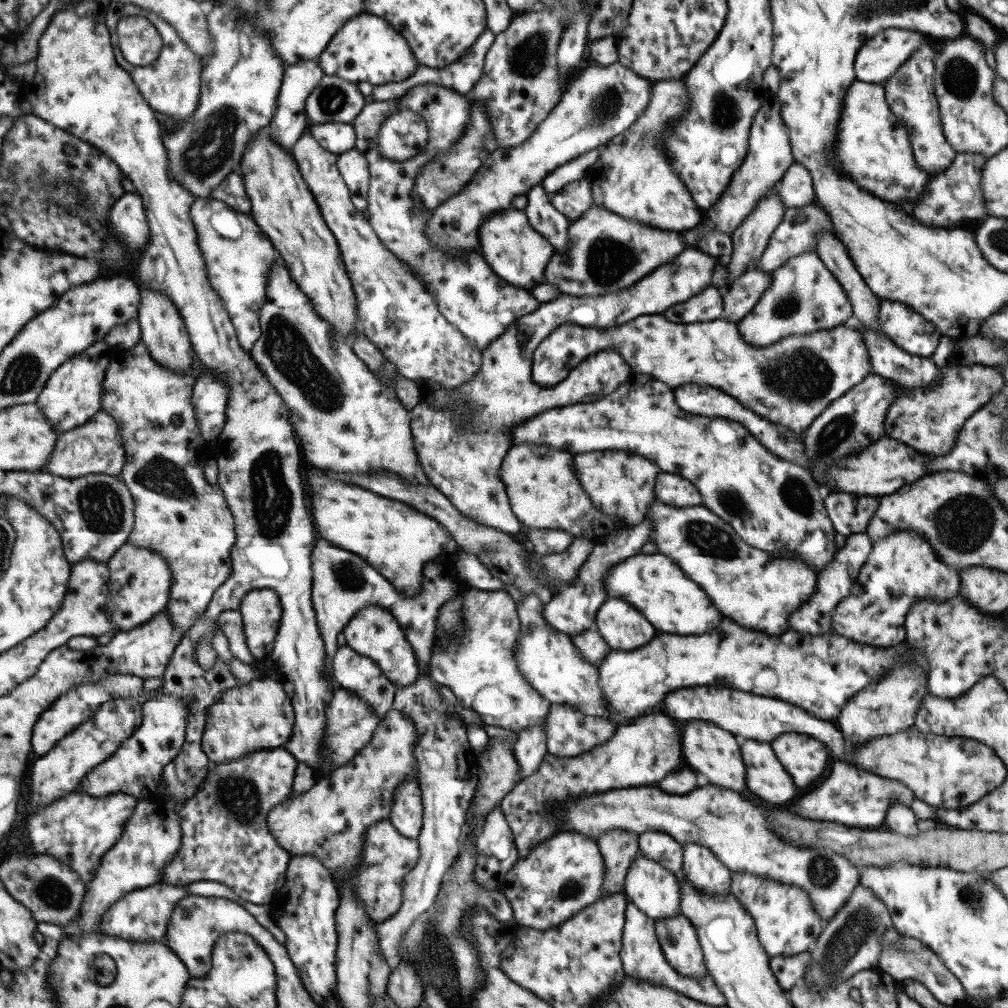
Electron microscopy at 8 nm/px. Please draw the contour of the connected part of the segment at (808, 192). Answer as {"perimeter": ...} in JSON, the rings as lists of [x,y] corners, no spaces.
{"perimeter":[[[799,163],[789,165],[776,184],[778,197],[785,208],[795,208],[814,200],[812,178],[809,171]]]}

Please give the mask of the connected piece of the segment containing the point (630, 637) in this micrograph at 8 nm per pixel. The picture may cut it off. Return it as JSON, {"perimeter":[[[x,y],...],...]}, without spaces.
{"perimeter":[[[607,596],[597,609],[593,625],[610,649],[633,650],[653,638],[651,624],[628,602]]]}

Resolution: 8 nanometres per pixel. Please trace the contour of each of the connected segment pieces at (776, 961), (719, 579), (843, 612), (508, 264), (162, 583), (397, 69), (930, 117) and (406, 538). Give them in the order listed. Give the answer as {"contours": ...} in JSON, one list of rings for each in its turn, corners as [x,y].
{"contours":[[[[809,951],[795,956],[773,956],[768,960],[769,968],[777,984],[786,992],[801,980],[809,968],[809,962]]],[[[653,499],[646,511],[645,516],[652,526],[650,542],[655,544],[656,552],[664,554],[677,564],[687,578],[701,586],[711,604],[723,612],[723,616],[735,620],[739,626],[777,636],[789,629],[788,614],[816,590],[816,572],[805,561],[795,557],[773,558],[770,553],[745,544],[727,523],[713,515],[703,504],[677,508]]],[[[898,530],[872,543],[867,560],[860,566],[850,593],[842,598],[831,613],[831,628],[845,640],[878,647],[893,647],[905,640],[905,615],[910,606],[922,600],[949,600],[958,594],[959,573],[940,561],[929,543],[912,530]]],[[[512,206],[489,214],[478,226],[477,237],[480,256],[499,279],[526,291],[545,283],[545,266],[551,260],[554,250],[541,234],[533,230],[522,210]]],[[[127,542],[113,555],[108,565],[112,578],[109,583],[108,611],[117,632],[134,630],[168,608],[172,597],[172,572],[158,552]]],[[[361,13],[345,22],[320,52],[317,61],[324,75],[356,84],[369,82],[373,86],[403,82],[419,66],[409,45],[391,25],[369,13]]],[[[929,40],[921,50],[915,50],[905,62],[887,77],[881,85],[889,110],[905,127],[915,164],[919,170],[936,175],[943,172],[956,155],[947,144],[942,133],[938,104],[933,88],[933,59],[935,56],[934,40]]],[[[305,463],[307,494],[311,509],[311,516],[316,525],[316,534],[319,538],[327,540],[333,546],[341,547],[353,554],[357,554],[368,562],[381,576],[392,584],[398,594],[404,594],[406,598],[412,598],[422,590],[421,562],[435,560],[435,556],[443,554],[445,550],[453,550],[457,544],[449,538],[449,534],[439,526],[433,518],[415,512],[411,506],[403,502],[393,502],[387,498],[381,498],[373,494],[370,490],[358,487],[354,484],[345,484],[339,480],[327,480],[315,467],[311,467],[311,472],[307,472]]]]}

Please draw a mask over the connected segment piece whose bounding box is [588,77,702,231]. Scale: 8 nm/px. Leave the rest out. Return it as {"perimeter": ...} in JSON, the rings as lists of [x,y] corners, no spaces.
{"perimeter":[[[684,77],[679,80],[653,81],[651,98],[644,112],[636,118],[630,128],[608,140],[607,145],[600,150],[597,160],[591,166],[588,180],[593,205],[605,208],[625,220],[634,220],[639,224],[661,230],[686,231],[698,226],[702,219],[702,210],[693,202],[687,189],[681,186],[681,179],[674,173],[668,156],[660,148],[662,145],[660,140],[665,133],[668,133],[668,128],[680,119],[687,107],[688,92],[684,87]]]}

